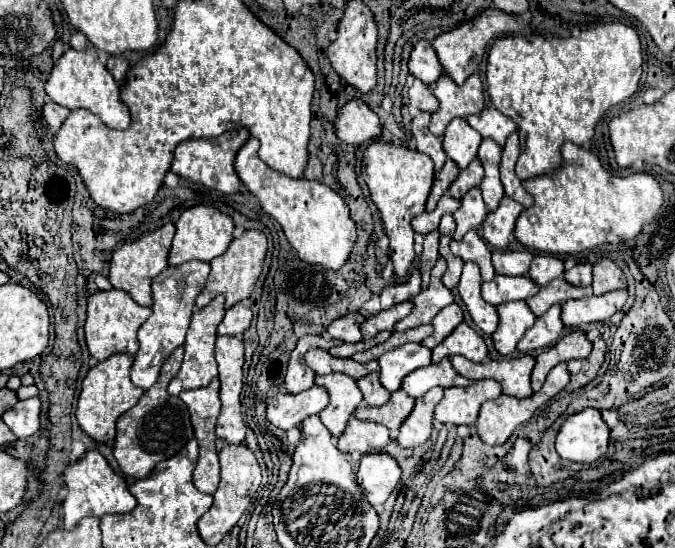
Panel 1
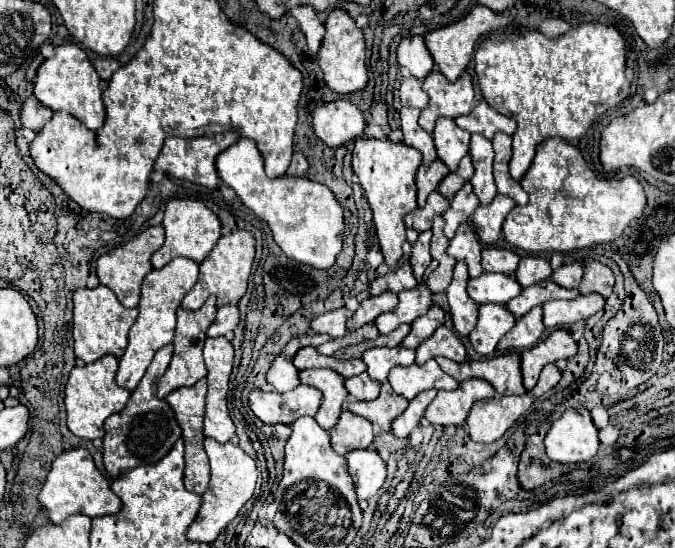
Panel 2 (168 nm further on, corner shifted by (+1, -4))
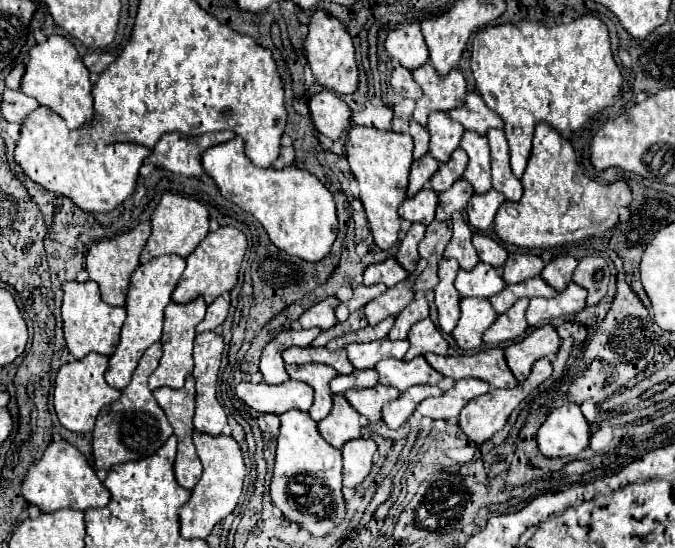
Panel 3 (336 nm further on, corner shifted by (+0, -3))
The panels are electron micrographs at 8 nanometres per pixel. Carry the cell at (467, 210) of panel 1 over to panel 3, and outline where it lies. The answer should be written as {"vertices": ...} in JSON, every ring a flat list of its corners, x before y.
{"vertices":[[458,180,450,190,438,194,438,210,436,210,436,220,450,222,450,216,454,212,462,212,470,198,474,196,472,184,466,180]]}

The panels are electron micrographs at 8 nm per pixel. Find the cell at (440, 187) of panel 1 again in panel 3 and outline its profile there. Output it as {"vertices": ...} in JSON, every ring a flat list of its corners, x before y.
{"vertices":[[424,154,424,158,420,158,420,160,414,160,410,182,408,182,408,196,418,194,430,182,432,174,436,174,438,166,440,164,430,154]]}

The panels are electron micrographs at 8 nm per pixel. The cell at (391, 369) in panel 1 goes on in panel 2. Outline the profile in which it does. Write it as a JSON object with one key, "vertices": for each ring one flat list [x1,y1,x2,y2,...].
{"vertices":[[375,347,361,355,361,361,367,365,367,375,379,383,387,381,391,367,395,365,413,365,415,351,405,347]]}

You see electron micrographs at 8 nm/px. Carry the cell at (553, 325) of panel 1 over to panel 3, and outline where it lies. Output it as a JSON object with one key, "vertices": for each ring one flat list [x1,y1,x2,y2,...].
{"vertices":[[520,298,520,302,512,306,512,310,500,314,498,320,492,324,492,330,484,334,484,342,492,346,506,346,522,338,528,330,528,322,526,322,528,302,530,302,528,298]]}

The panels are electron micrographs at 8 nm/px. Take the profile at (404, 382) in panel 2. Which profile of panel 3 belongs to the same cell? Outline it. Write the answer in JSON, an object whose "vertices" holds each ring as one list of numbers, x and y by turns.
{"vertices":[[422,356,414,358,410,362,388,358,388,360,380,362,380,366,376,366,376,372,380,376,380,384,394,386,400,392,408,390,408,386,440,384,444,380,444,376,440,372,436,372,432,366,428,366,428,362]]}

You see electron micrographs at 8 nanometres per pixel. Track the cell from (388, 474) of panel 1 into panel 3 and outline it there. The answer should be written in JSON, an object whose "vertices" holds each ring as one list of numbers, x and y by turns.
{"vertices":[[360,438,360,440,352,440,344,444,342,448,344,486,358,488,366,480,366,476,370,474,374,466,372,456,376,454,376,450,378,450,376,442,370,438]]}

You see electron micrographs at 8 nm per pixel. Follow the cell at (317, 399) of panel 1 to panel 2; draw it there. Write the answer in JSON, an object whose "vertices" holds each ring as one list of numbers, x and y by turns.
{"vertices":[[299,385,293,391,277,393,277,391,261,391,253,389,249,393,249,407,263,423,285,423,291,425,295,419,303,415,315,415,319,409,321,395,319,389,309,385]]}

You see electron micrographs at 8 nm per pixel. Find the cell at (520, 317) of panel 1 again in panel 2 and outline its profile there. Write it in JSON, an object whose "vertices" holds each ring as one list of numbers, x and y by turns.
{"vertices":[[481,305,477,313,475,331,469,341,479,355,493,355,497,341,515,325,515,317,503,305]]}

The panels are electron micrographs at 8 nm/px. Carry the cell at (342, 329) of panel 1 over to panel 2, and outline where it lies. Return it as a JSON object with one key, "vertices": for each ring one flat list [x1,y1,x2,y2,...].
{"vertices":[[335,309,335,311,327,311,327,313,321,313,319,317,315,317,311,321,311,329,315,333,327,333,329,337,343,337,343,335,347,335,345,321,347,321,345,309]]}

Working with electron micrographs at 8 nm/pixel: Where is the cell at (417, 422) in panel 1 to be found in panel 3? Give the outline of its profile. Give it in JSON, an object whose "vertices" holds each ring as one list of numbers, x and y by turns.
{"vertices":[[420,384,420,386,412,386,406,392,400,394,400,398,396,402,388,402,388,406,384,406,384,424,392,430,398,430,402,424,406,424,406,420,412,416,412,412,416,410,416,406,432,396,440,396,442,390,438,386,428,386,428,384]]}

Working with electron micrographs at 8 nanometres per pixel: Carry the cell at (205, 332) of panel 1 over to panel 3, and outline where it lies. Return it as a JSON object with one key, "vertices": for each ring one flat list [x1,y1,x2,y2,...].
{"vertices":[[196,298,188,304,176,304,170,302,168,310,164,314,166,322,164,322,164,336,162,336,162,344,164,344,164,352,160,358,160,366,152,372,148,386,152,390,162,388,162,386,170,386,170,388,180,388,186,382,186,376,192,374,194,370,194,358,192,358,192,350,194,350,194,338,196,338,196,326,204,320,206,316,206,302,204,298]]}

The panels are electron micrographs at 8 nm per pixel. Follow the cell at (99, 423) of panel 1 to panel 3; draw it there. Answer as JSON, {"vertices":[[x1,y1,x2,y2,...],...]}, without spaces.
{"vertices":[[88,354,82,360,72,360,64,364,58,370,54,384,54,410,64,428,80,434,92,432,98,412,110,402,116,402,120,398,120,390,108,386,108,382,104,380,104,374,108,370,108,360,110,358,102,354]]}

